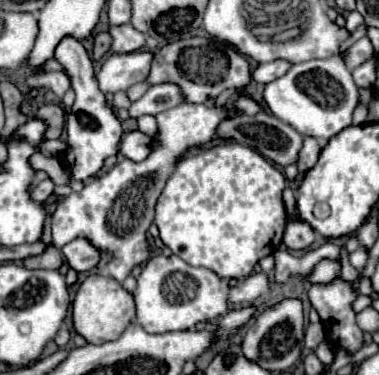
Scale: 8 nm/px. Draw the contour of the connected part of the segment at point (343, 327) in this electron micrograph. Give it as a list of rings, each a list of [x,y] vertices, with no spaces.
[[[336,278],[328,286],[310,288],[310,302],[322,318],[328,340],[334,346],[346,348],[350,354],[362,344],[362,330],[352,312],[352,302],[356,296],[358,294],[352,290],[352,284],[342,278]]]

